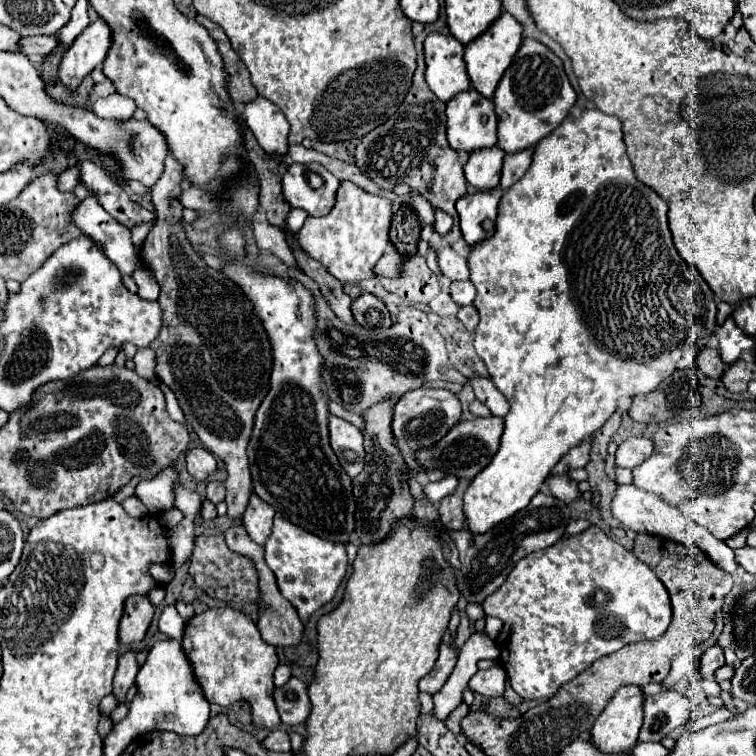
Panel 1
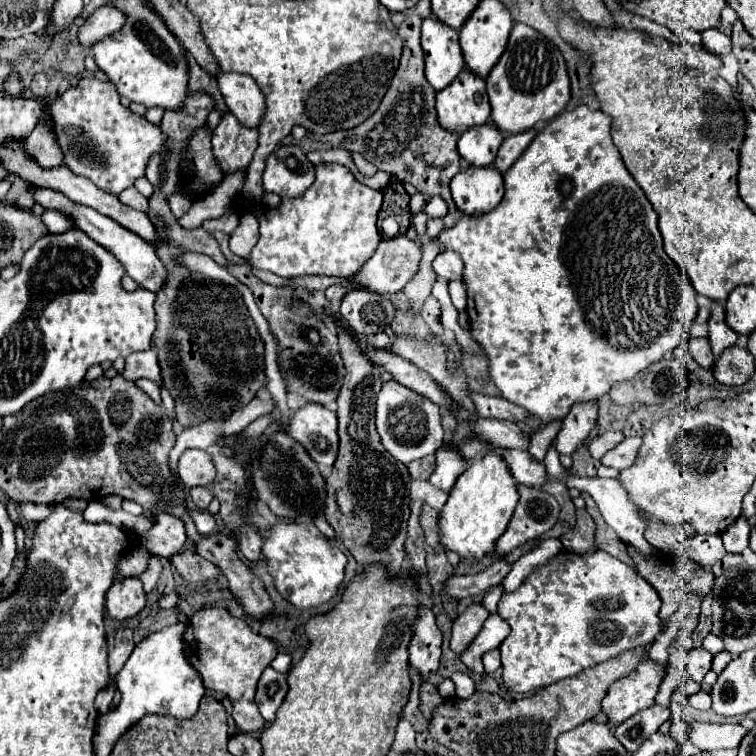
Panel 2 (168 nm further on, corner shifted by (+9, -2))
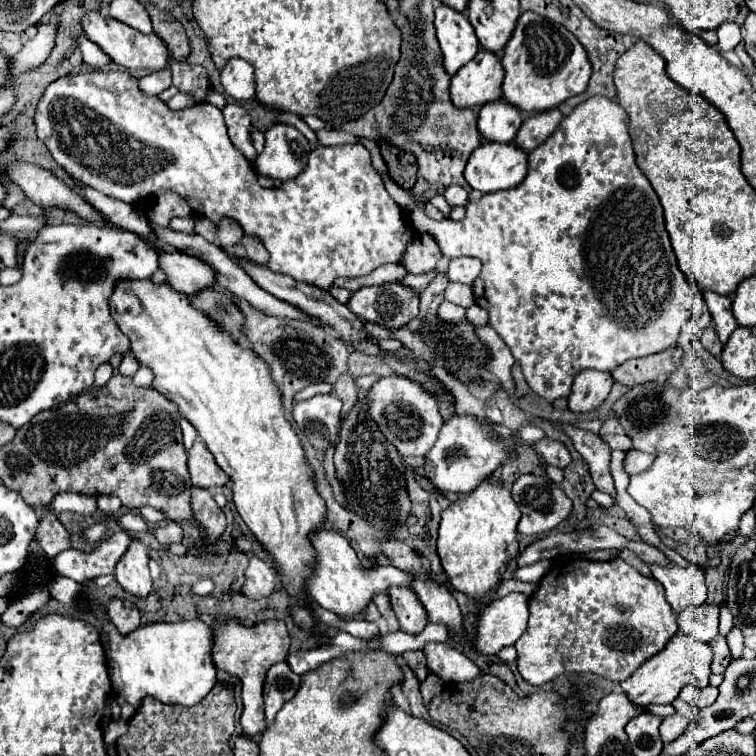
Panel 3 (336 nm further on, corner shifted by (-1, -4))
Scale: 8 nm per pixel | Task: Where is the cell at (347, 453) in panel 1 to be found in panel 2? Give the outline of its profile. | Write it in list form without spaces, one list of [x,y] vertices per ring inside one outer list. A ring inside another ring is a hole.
[[[308,403],[306,407],[298,409],[290,421],[290,431],[296,441],[300,441],[310,457],[332,469],[338,455],[338,419],[336,413]]]

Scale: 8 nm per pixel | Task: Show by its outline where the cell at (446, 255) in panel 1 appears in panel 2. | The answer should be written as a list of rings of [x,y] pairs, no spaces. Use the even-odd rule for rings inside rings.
[[[440,251],[432,263],[434,271],[438,277],[444,277],[446,281],[452,281],[452,279],[462,279],[462,259],[458,253],[454,251]]]

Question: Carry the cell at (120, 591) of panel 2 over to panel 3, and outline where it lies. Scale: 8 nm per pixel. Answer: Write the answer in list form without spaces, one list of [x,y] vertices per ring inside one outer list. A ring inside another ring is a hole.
[[[132,539],[126,553],[116,563],[116,581],[134,597],[144,599],[152,591],[152,577],[148,571],[148,547],[140,539]]]

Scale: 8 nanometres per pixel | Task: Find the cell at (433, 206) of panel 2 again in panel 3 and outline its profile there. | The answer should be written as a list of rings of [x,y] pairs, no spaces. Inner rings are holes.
[[[450,185],[450,187],[446,187],[444,197],[446,197],[446,201],[448,201],[452,207],[456,207],[456,205],[466,205],[466,203],[468,203],[468,193],[466,193],[466,189],[460,187],[460,185]]]

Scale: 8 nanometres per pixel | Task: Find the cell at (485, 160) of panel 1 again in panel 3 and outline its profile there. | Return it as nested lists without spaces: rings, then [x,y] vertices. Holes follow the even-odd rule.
[[[506,99],[494,101],[494,105],[486,105],[478,113],[478,129],[482,139],[510,143],[522,125],[522,111],[514,109]]]

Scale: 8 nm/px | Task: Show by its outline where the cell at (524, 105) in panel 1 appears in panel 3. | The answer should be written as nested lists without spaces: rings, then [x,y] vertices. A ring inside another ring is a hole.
[[[524,11],[518,17],[516,29],[502,51],[502,67],[506,71],[504,97],[524,113],[558,107],[568,97],[582,93],[592,75],[592,65],[582,43],[564,25],[552,23],[534,11]]]

